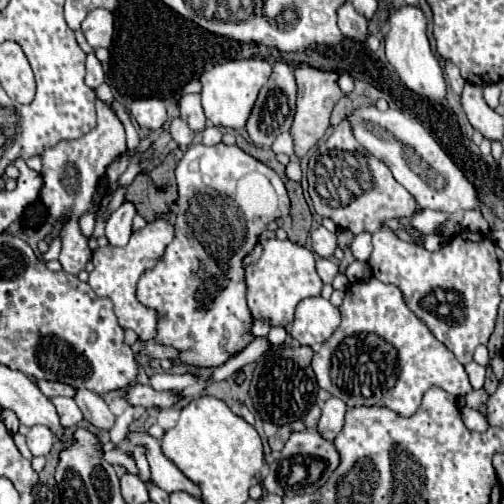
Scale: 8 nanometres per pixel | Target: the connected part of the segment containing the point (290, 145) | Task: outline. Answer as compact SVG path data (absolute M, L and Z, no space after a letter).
M284 132L282 136L278 136L278 140L274 142L272 150L274 150L276 154L284 152L284 154L292 156L292 154L294 154L294 140L292 140L292 134L290 134L290 132Z

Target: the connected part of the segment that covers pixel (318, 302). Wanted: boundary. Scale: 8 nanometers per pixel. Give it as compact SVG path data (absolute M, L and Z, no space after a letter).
M304 298L296 306L294 322L290 326L292 338L302 346L320 346L340 324L340 312L326 298Z

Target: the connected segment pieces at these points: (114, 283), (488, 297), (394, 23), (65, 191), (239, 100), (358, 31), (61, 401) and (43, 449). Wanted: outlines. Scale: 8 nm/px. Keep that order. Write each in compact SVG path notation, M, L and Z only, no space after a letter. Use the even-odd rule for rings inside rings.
M156 218L156 220L148 222L142 230L134 232L130 236L130 242L126 246L122 246L122 248L114 248L114 246L98 248L94 252L94 258L92 258L94 270L90 272L88 284L92 286L92 290L98 296L108 296L112 300L118 324L124 330L128 330L128 328L134 330L140 340L152 340L152 338L156 338L158 314L156 314L156 310L146 308L144 304L138 302L138 298L136 298L136 284L138 284L140 276L146 270L152 270L156 266L156 262L162 258L166 246L172 240L174 240L174 224L168 222L166 218Z
M382 226L372 234L372 254L368 264L372 274L400 288L406 306L430 328L462 364L472 362L476 346L486 344L496 322L500 304L500 262L494 252L494 242L472 232L456 234L438 252L428 252L400 240L394 230ZM472 236L472 238L462 238Z
M400 6L388 18L388 32L384 36L386 58L396 68L400 80L416 94L426 94L434 102L440 102L446 94L446 82L436 56L430 50L426 38L426 16L418 6Z
M100 100L96 102L96 110L98 110L98 124L94 130L90 130L82 138L60 142L54 148L48 148L46 152L42 152L40 174L44 178L44 186L42 186L40 198L48 206L50 216L62 220L60 264L62 264L62 270L68 274L78 274L92 258L88 238L82 234L82 228L78 222L86 212L96 210L94 192L98 188L100 178L106 174L106 166L126 152L126 134L124 134L122 122Z
M254 58L222 62L222 64L216 64L212 70L204 72L200 76L200 84L202 84L200 96L202 96L202 108L206 118L214 126L234 128L234 130L244 128L252 112L252 106L258 98L258 92L266 84L270 74L272 74L272 66L266 60L254 60Z
M344 2L338 8L338 28L346 38L352 40L366 40L368 34L368 20L356 12L356 8L350 2Z
M58 396L58 398L52 398L52 404L56 406L56 412L60 416L60 424L64 428L74 428L78 422L82 422L82 412L80 408L74 404L72 398L64 398L64 396Z
M32 426L26 434L26 440L34 456L46 456L54 444L54 432L46 426Z

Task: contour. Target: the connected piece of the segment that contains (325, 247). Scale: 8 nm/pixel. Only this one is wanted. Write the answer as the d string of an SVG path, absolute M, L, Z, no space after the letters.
M318 226L314 232L312 232L312 248L318 256L322 258L332 258L334 250L336 250L336 234L328 232L324 226Z

